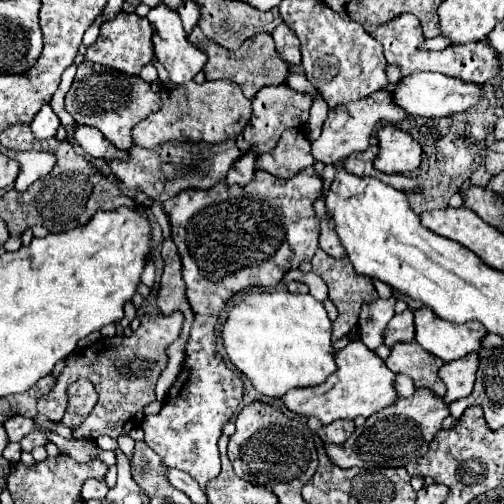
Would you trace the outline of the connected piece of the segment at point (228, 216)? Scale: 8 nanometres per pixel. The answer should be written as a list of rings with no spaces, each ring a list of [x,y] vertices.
[[[304,168],[288,180],[280,180],[268,172],[256,172],[246,186],[226,186],[226,182],[216,182],[208,190],[184,190],[162,206],[170,218],[172,240],[178,248],[182,260],[182,280],[186,284],[188,304],[194,312],[194,322],[190,338],[186,342],[186,358],[176,382],[170,386],[162,410],[154,416],[144,416],[142,430],[144,442],[162,458],[168,468],[178,468],[188,472],[202,490],[206,490],[208,480],[220,474],[220,454],[218,438],[222,436],[222,426],[232,418],[242,400],[242,380],[236,372],[228,370],[222,358],[216,354],[216,324],[228,298],[244,288],[252,286],[276,286],[288,270],[296,270],[300,262],[312,260],[318,248],[320,220],[314,212],[314,200],[322,192],[322,180],[314,168]]]

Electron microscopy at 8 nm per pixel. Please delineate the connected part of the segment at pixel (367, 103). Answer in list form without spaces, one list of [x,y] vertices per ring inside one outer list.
[[[372,92],[372,96],[366,96],[364,100],[356,100],[352,104],[340,104],[340,108],[328,110],[328,118],[322,126],[322,134],[316,142],[312,142],[312,156],[316,162],[322,164],[332,164],[336,160],[344,160],[354,152],[362,152],[368,148],[370,142],[370,134],[374,130],[374,126],[382,120],[390,120],[390,122],[400,122],[408,118],[408,114],[394,104],[394,98],[390,92]]]

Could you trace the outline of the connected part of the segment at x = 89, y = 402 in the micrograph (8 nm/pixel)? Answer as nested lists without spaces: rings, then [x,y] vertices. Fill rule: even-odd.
[[[78,380],[68,386],[68,406],[62,418],[62,424],[68,428],[80,426],[96,404],[96,392],[88,380]]]

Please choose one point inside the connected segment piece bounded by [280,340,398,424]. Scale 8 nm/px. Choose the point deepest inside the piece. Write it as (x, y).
(362, 385)

